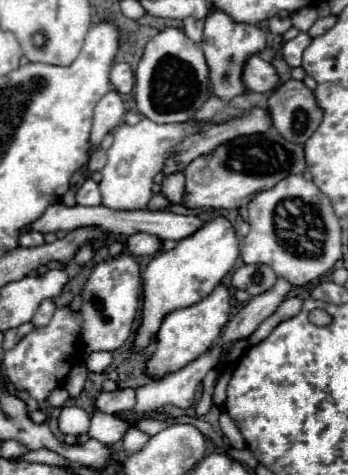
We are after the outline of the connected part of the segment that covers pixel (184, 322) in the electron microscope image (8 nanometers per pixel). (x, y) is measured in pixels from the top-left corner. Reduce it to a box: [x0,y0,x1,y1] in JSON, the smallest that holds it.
[147,286,231,378]

